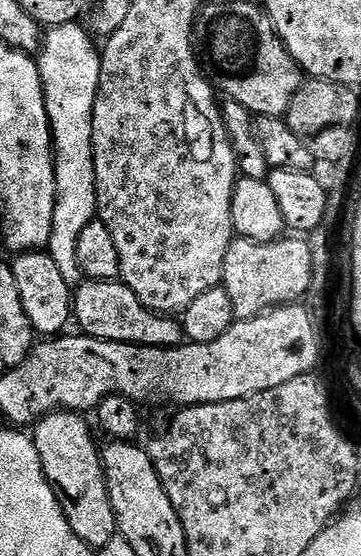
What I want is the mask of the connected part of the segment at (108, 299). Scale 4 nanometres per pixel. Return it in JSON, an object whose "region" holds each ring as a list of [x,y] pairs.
{"region":[[[112,279],[82,282],[73,296],[73,313],[75,323],[81,326],[78,328],[96,339],[141,343],[145,347],[175,347],[183,339],[183,327],[176,318],[149,311],[126,283]]]}

